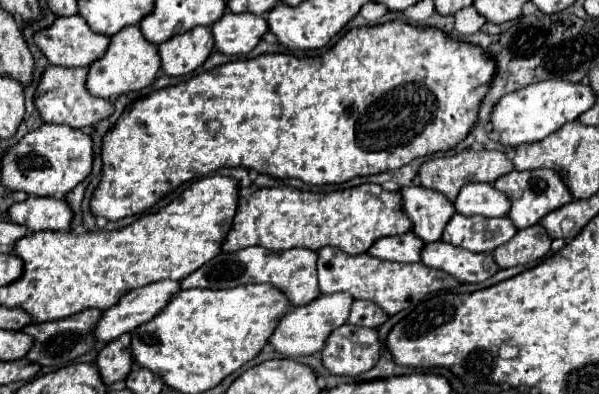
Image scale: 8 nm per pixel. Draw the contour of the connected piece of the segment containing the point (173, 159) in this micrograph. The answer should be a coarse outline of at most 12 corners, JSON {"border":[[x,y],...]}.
{"border":[[360,26],[134,102],[94,216],[244,166],[314,186],[452,150],[494,60]]}

